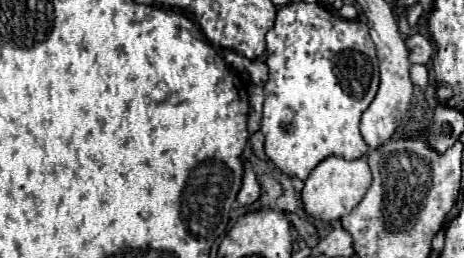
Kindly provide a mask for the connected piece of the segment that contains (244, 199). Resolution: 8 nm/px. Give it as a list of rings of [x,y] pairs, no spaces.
[[[245,159],[243,187],[241,187],[239,195],[237,195],[237,203],[239,203],[241,207],[247,207],[247,205],[255,203],[255,201],[259,199],[259,191],[261,191],[261,187],[259,187],[259,181],[255,179],[255,173],[253,173],[253,169],[251,169],[251,163]]]

